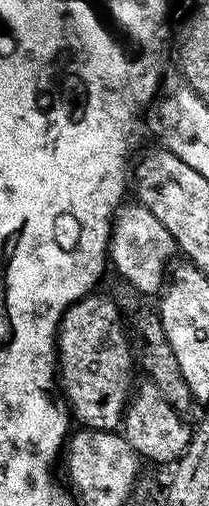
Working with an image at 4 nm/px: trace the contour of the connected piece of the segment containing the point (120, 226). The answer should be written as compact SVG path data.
M128 202L117 211L112 221L112 239L110 241L110 260L120 271L120 276L132 288L140 292L159 293L166 284L169 271L168 259L177 255L178 249L170 230L137 202Z

